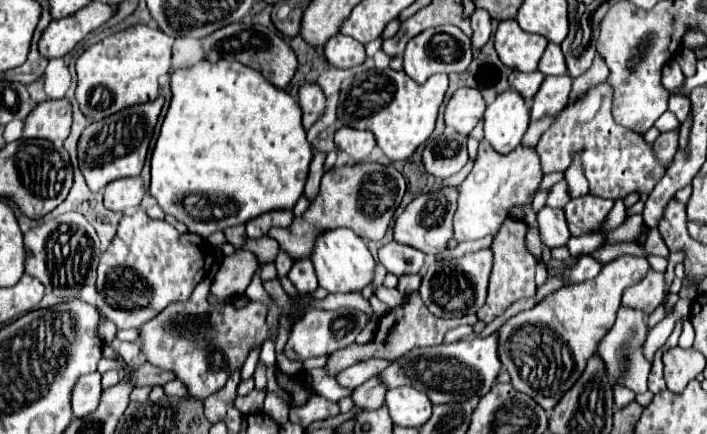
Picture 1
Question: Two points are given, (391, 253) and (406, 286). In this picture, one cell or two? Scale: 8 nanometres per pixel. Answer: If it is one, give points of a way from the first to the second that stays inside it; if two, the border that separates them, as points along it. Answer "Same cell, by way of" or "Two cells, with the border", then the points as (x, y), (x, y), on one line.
Two cells, with the border (399, 277), (404, 276), (405, 274), (416, 274), (423, 272)

